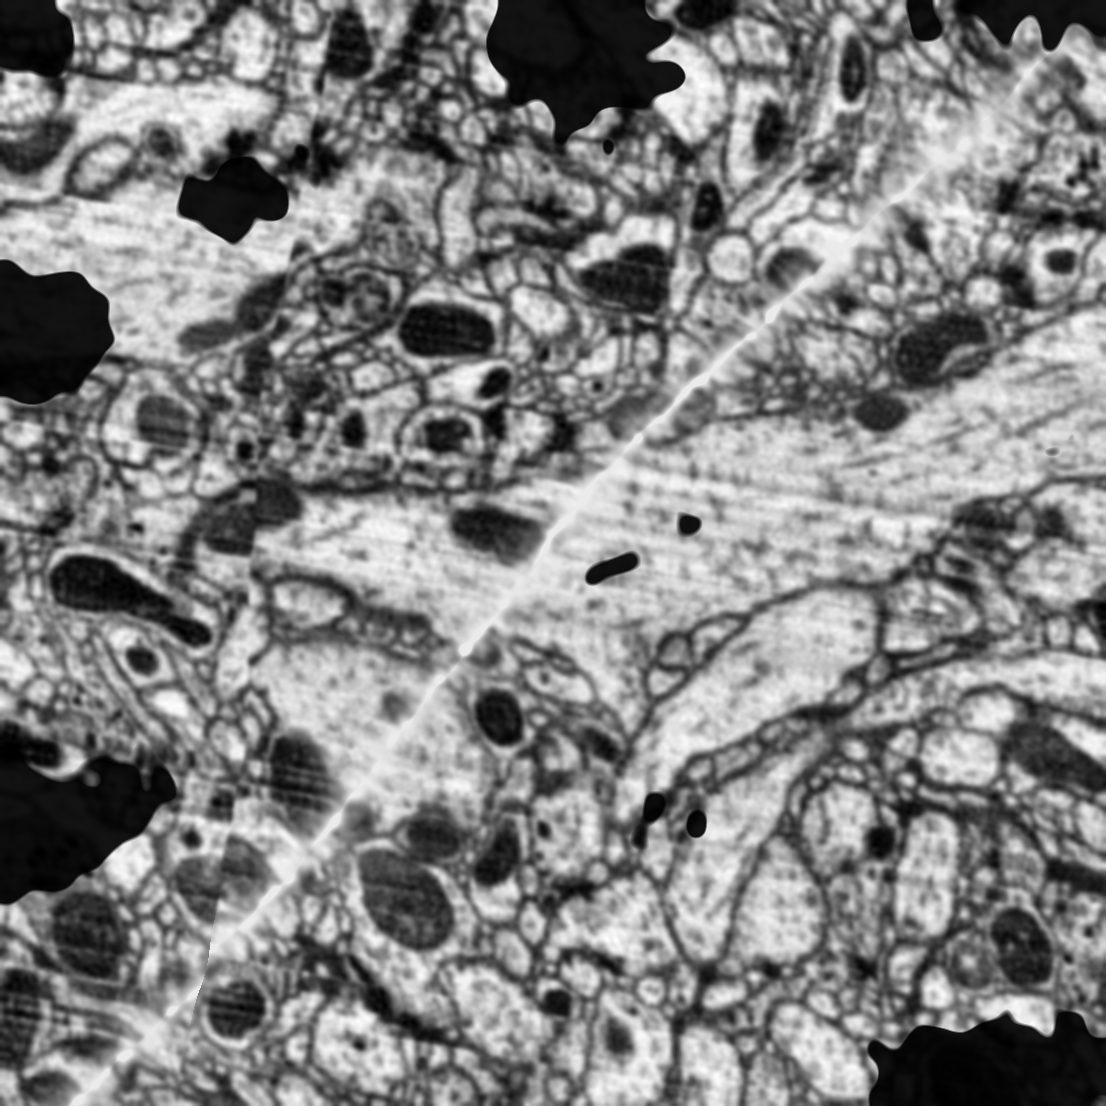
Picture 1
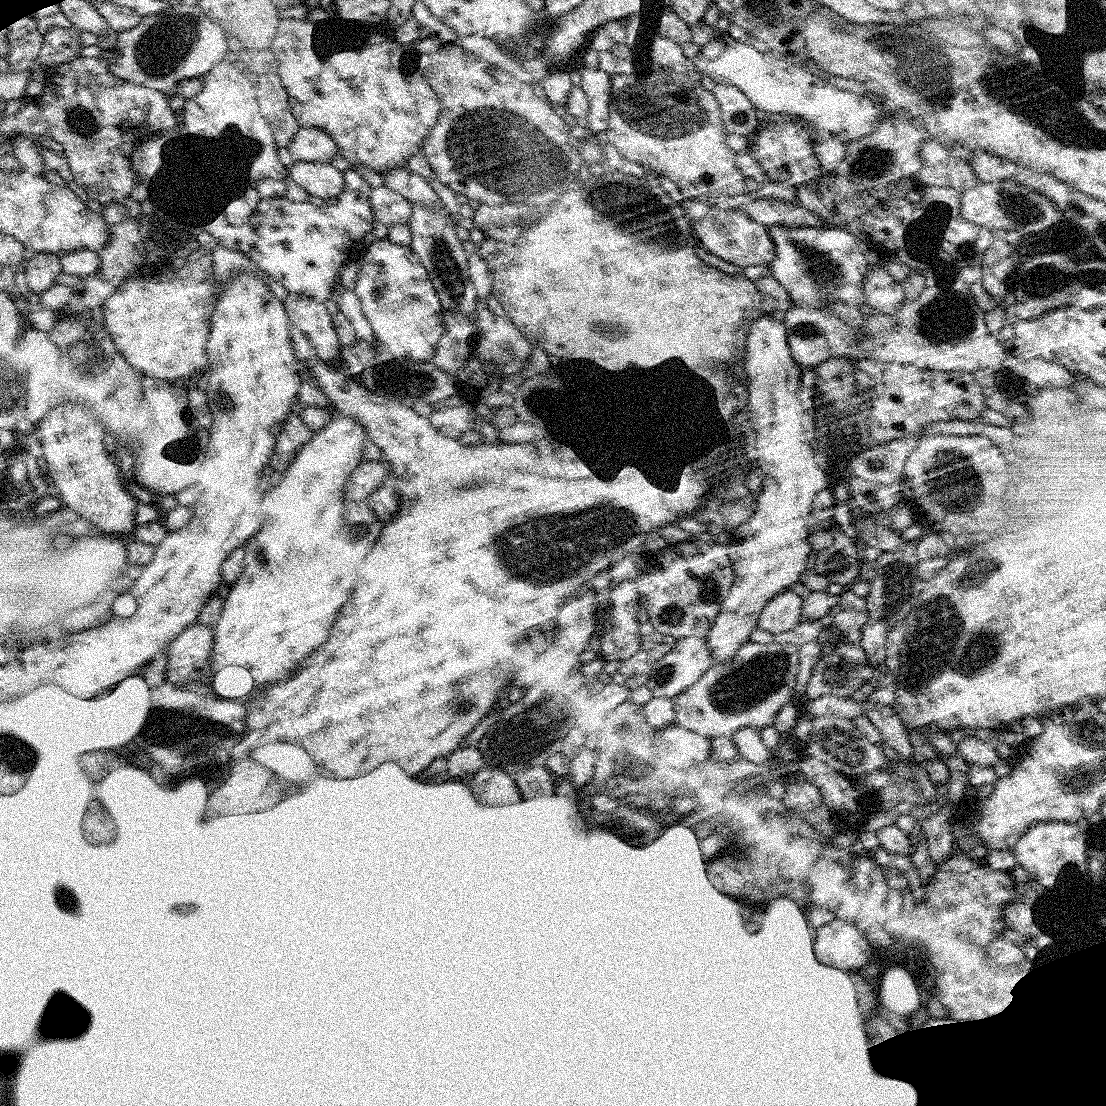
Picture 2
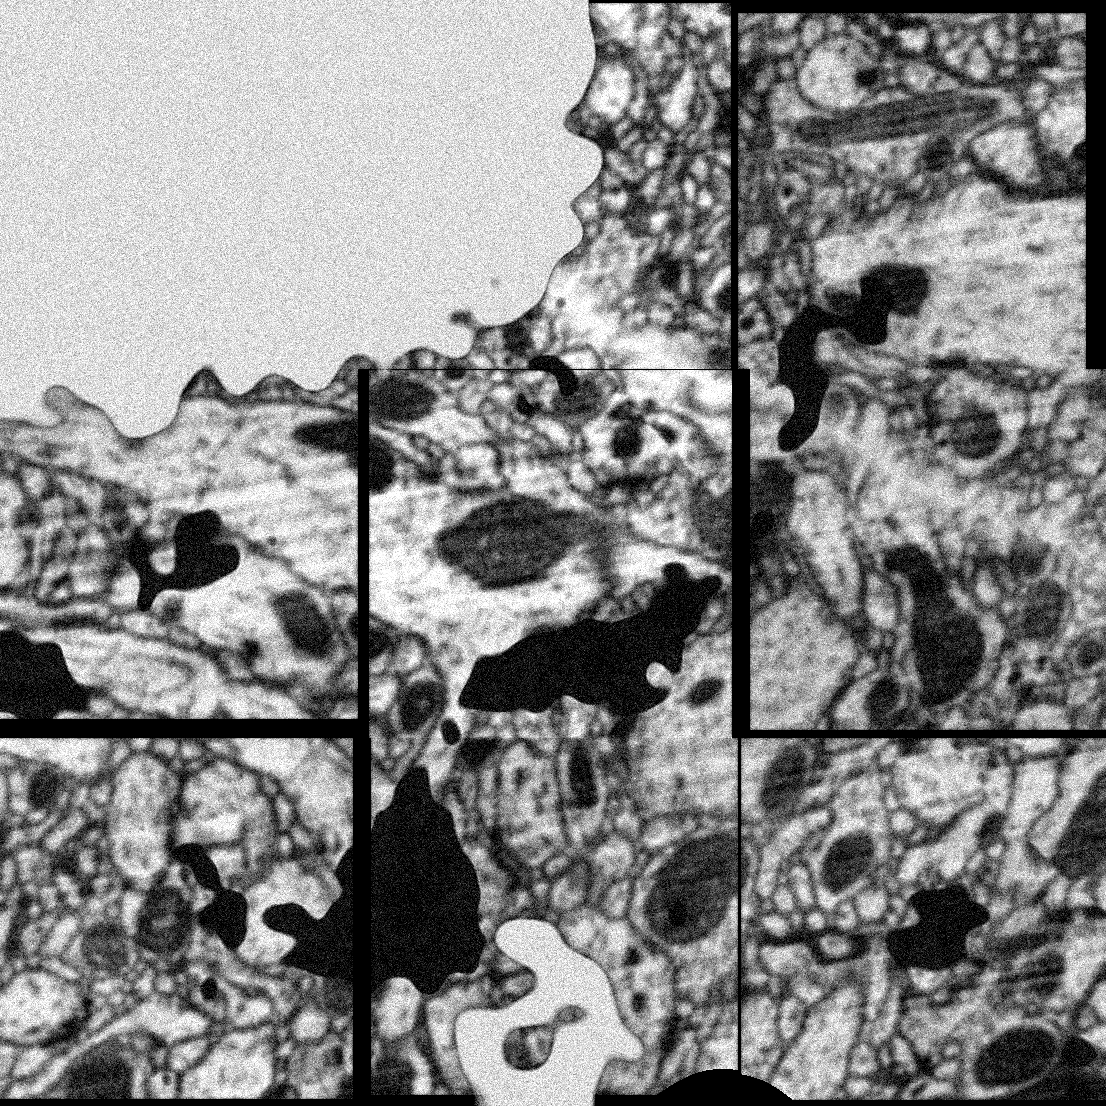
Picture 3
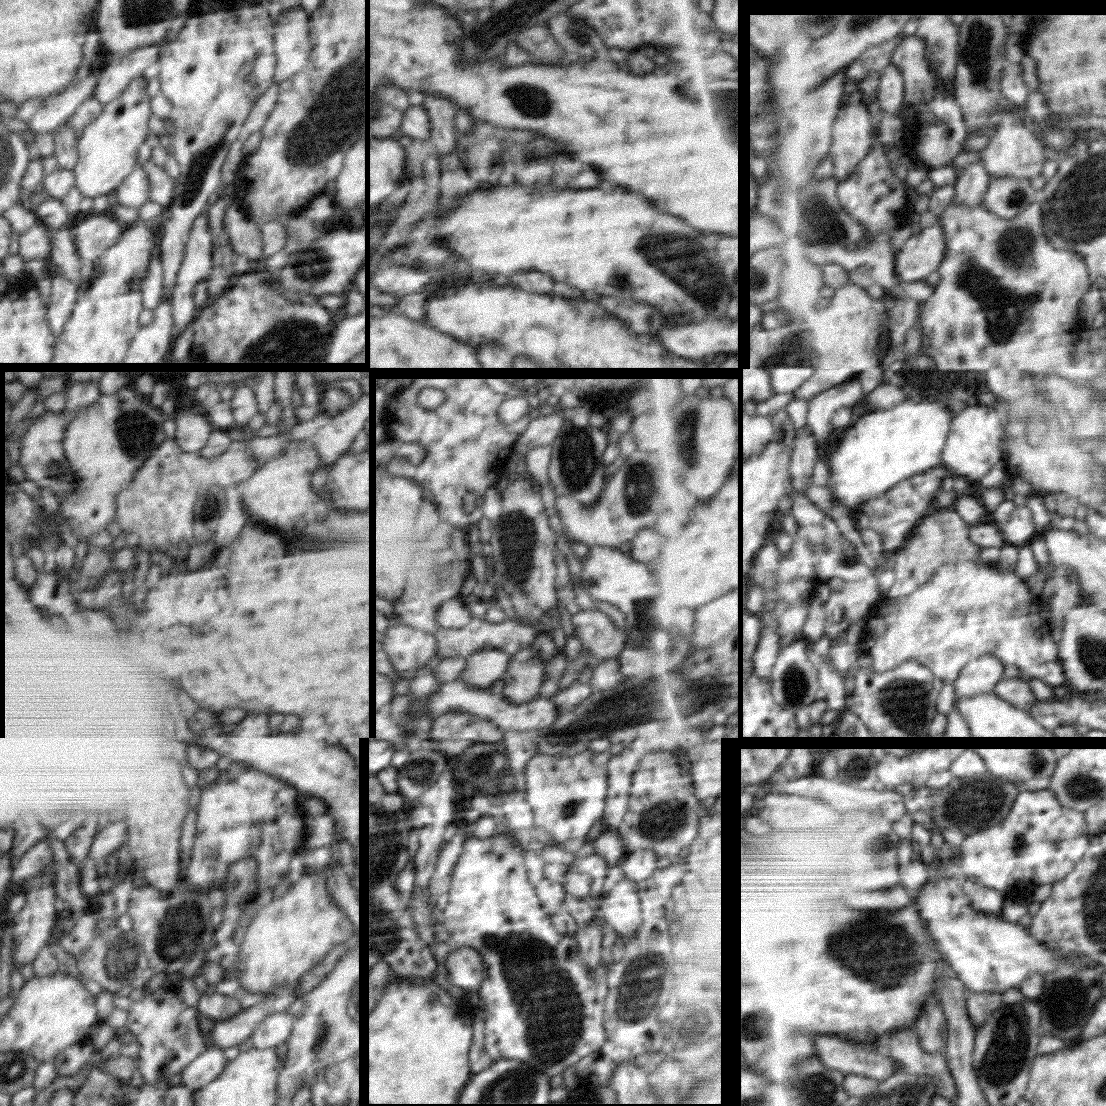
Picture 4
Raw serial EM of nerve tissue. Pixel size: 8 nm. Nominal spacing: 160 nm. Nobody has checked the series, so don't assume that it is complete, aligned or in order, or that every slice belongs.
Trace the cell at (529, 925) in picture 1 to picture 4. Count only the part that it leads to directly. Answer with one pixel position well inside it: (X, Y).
(970, 187)

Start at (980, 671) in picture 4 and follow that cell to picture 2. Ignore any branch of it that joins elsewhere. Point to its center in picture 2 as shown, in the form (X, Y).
(680, 748)

